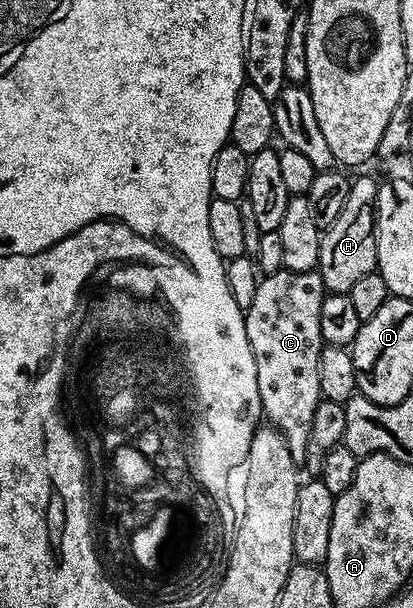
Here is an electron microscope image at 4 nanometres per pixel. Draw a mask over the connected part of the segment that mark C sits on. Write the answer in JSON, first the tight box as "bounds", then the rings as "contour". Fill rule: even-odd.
{"bounds":[245,269,325,464],"contour":[[[318,269],[309,272],[279,270],[260,277],[257,296],[245,311],[247,339],[257,364],[258,405],[268,423],[285,440],[296,464],[309,458],[309,428],[321,400],[317,368],[325,345],[321,336],[323,281]]]}

